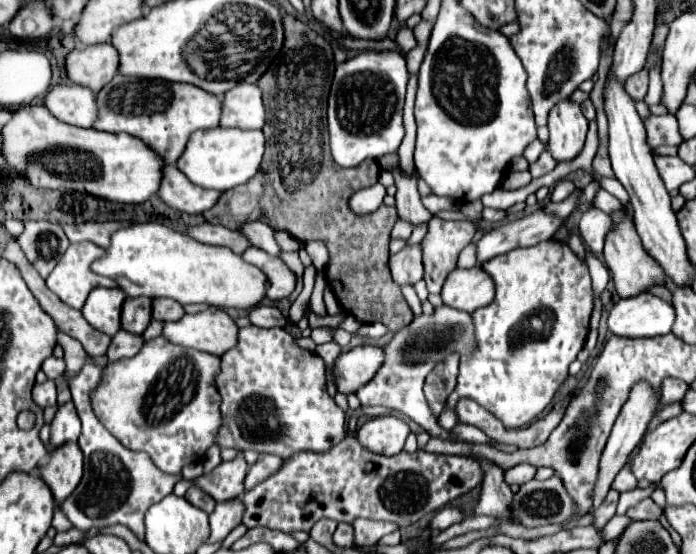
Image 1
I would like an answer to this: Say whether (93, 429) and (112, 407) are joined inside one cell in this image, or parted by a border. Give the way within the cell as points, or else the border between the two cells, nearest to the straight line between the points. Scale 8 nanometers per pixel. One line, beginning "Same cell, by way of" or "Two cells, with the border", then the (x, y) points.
Two cells, with the border (104, 367), (103, 381), (92, 393), (92, 411), (95, 412), (95, 416), (103, 423), (103, 426), (125, 448), (132, 451), (146, 452)

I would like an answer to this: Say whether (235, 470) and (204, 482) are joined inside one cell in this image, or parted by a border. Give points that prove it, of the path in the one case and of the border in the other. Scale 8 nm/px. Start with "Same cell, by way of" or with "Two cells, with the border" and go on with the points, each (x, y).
Same cell, by way of (219, 471)

